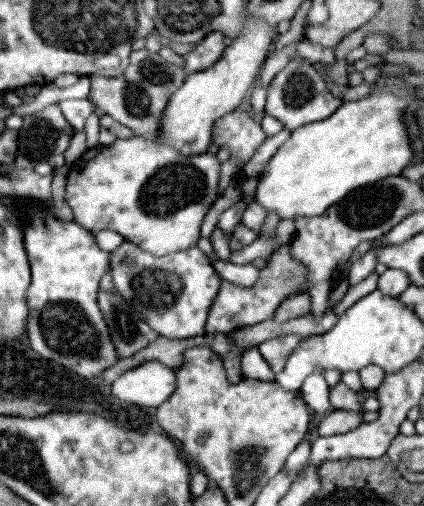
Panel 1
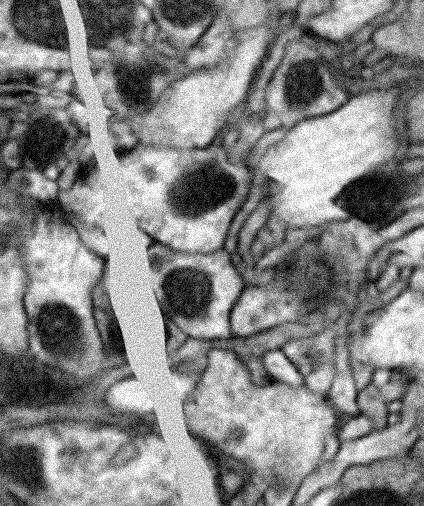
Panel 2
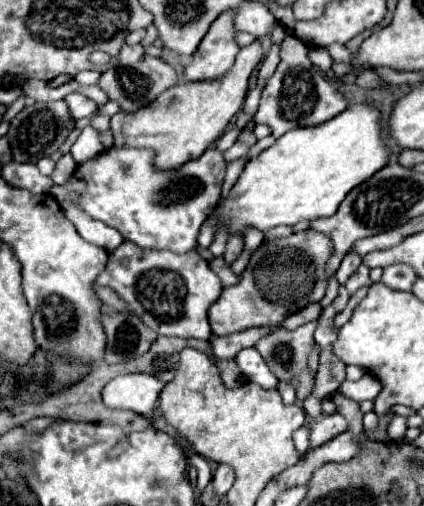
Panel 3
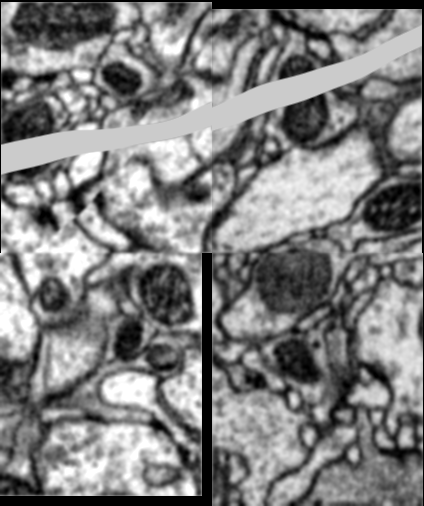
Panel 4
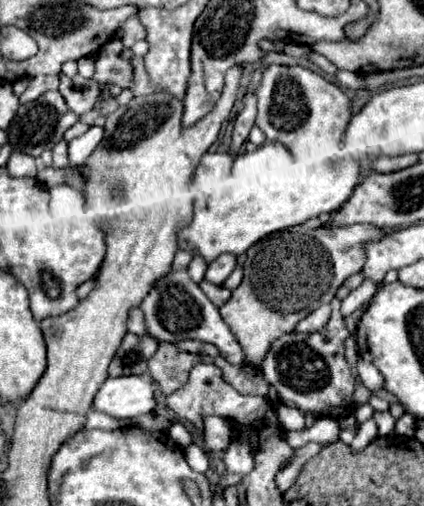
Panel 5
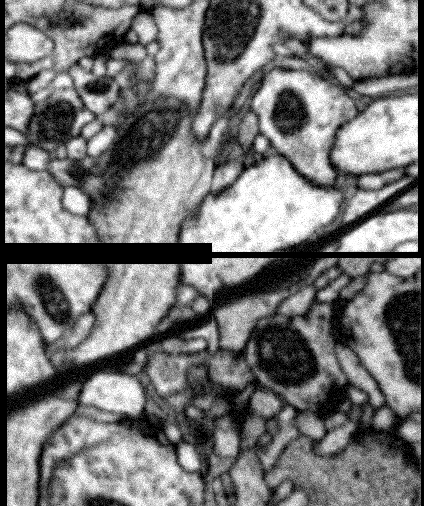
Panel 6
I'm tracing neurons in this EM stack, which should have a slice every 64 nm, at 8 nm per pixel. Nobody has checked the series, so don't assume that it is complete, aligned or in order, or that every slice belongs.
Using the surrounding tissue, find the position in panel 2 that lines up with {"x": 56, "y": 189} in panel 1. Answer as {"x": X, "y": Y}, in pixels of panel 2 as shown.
{"x": 62, "y": 194}

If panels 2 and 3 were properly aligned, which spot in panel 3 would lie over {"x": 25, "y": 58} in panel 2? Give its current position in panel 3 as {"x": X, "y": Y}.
{"x": 42, "y": 61}

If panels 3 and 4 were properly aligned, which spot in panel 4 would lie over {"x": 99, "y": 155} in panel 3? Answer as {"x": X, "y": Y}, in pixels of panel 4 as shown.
{"x": 95, "y": 175}

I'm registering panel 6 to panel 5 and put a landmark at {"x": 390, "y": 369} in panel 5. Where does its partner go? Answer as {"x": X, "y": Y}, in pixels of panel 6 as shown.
{"x": 374, "y": 360}

